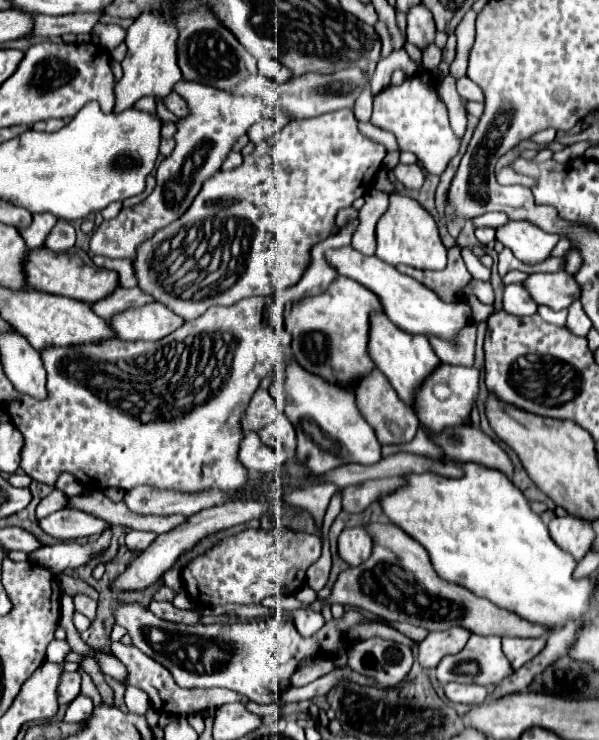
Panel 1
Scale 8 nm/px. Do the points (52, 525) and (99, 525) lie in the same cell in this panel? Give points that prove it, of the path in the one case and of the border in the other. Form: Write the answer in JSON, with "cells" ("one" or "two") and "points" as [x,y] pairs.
{"cells":"one","points":[[75,526]]}

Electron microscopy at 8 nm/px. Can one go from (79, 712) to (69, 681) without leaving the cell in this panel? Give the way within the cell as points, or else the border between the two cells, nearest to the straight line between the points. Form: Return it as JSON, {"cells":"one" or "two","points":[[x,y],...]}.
{"cells":"two","points":[[67,705],[72,700],[74,700],[74,698],[77,698],[81,693]]}

